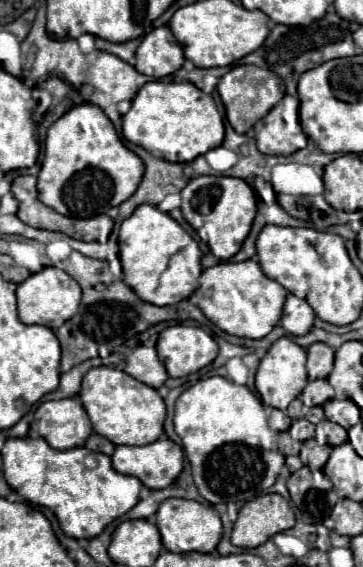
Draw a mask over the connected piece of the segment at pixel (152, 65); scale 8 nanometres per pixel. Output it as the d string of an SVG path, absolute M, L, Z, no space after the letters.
M168 25L148 33L136 49L136 71L148 77L166 77L178 71L184 63L182 47Z

